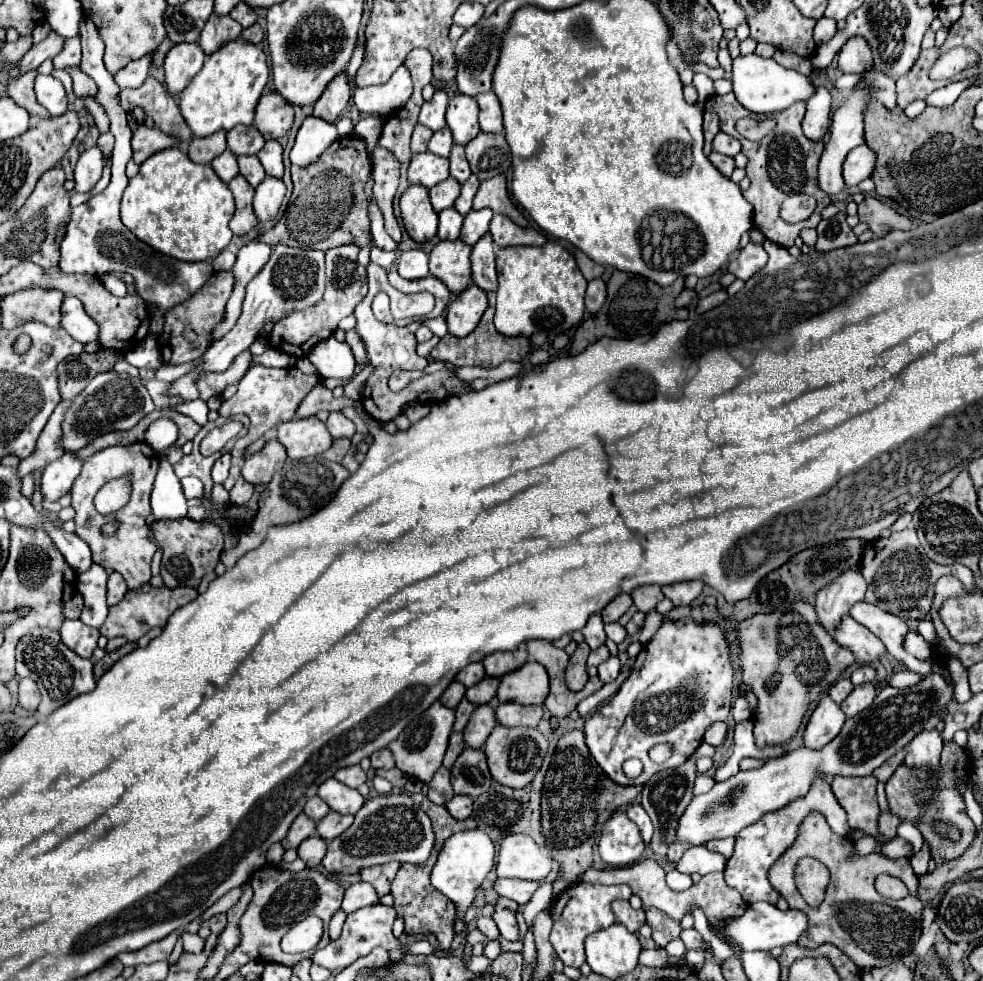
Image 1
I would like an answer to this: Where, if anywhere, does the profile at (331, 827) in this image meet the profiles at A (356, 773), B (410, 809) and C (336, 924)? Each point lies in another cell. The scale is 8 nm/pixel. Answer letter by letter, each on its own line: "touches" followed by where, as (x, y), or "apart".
A: apart
B: touches (344, 830)
C: apart

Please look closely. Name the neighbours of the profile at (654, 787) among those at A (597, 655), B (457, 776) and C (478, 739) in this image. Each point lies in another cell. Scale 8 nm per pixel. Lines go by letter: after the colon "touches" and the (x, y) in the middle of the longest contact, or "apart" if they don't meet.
A: apart
B: apart
C: apart

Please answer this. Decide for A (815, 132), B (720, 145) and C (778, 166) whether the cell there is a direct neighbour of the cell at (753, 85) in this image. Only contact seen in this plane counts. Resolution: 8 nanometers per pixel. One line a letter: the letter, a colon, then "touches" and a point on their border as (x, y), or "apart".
A: touches (811, 95)
B: apart
C: touches (788, 107)

